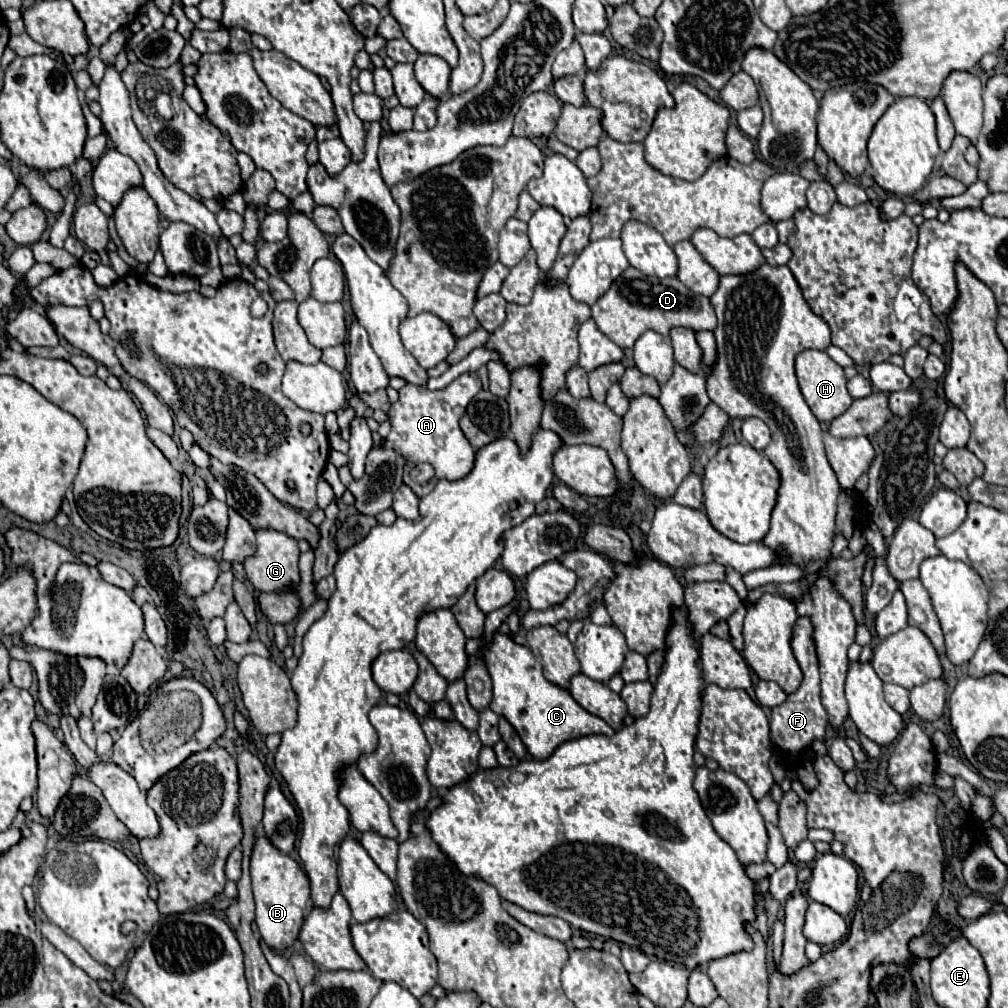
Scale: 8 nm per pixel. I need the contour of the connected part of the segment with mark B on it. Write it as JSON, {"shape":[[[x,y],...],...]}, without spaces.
{"shape":[[[259,836],[251,854],[251,878],[253,878],[253,896],[257,906],[257,926],[265,944],[273,950],[285,950],[295,944],[299,930],[305,922],[309,908],[309,880],[305,870],[289,856],[281,854],[271,846],[265,836]]]}

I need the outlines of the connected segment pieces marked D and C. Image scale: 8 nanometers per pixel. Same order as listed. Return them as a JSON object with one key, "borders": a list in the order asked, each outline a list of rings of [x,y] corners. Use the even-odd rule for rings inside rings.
{"borders":[[[[631,266],[591,306],[591,318],[595,320],[599,330],[605,332],[623,350],[633,348],[633,344],[645,330],[669,336],[673,326],[683,326],[693,332],[713,332],[717,328],[717,316],[707,296],[691,292],[677,278],[651,278]]],[[[495,632],[491,642],[485,642],[483,636],[469,638],[467,654],[479,656],[485,662],[493,680],[493,700],[489,708],[495,714],[509,720],[509,724],[517,730],[533,758],[549,758],[555,752],[555,748],[559,748],[567,740],[575,740],[589,734],[615,734],[615,730],[605,720],[583,710],[567,690],[551,684],[543,676],[543,668],[531,654],[531,650],[527,646],[517,644],[511,636]]]]}

